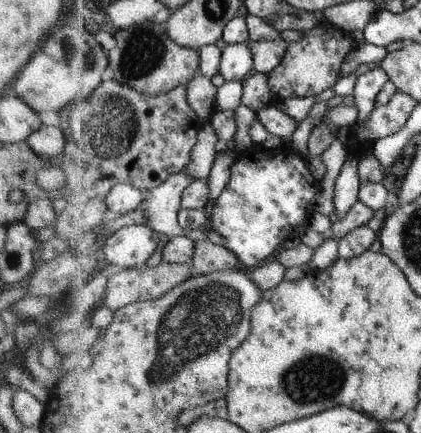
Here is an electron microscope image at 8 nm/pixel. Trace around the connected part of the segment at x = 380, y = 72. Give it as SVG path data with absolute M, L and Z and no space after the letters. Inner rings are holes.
M381 65L357 79L354 87L354 102L358 109L357 124L359 126L365 126L368 122L369 116L375 108L376 97L389 80L387 72Z

